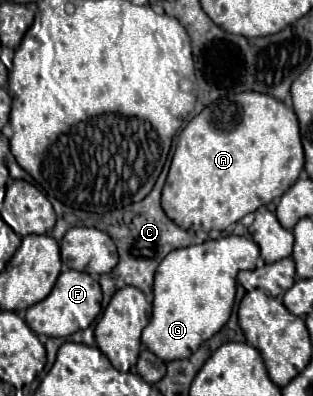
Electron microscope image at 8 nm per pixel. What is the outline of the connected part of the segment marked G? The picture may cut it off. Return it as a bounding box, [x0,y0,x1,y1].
[143,236,259,362]

